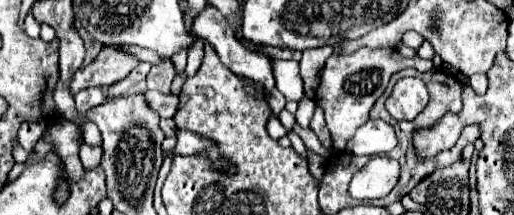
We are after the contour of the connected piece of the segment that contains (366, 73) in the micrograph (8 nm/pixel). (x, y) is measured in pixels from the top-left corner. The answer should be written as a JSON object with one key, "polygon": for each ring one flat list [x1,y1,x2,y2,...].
{"polygon":[[358,48,352,54,340,54,338,50,332,52,332,56,328,58,328,62,324,66,320,86,316,90,316,104,324,108,334,150,346,148,346,142,368,120,370,108,386,90,392,74,396,74,404,68,428,72,434,68,434,64,432,64,432,60,422,60,420,56,402,58,398,54,398,50,394,50,394,48]]}

